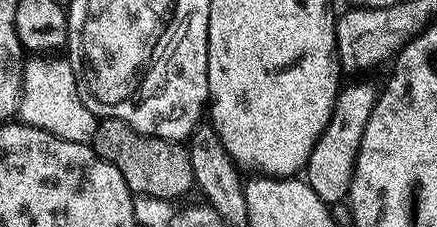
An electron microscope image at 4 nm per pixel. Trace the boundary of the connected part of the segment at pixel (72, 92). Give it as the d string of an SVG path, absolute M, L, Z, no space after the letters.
M30 57L22 69L22 96L17 118L29 127L44 129L64 141L93 144L98 128L98 116L80 101L80 89L76 85L78 72L70 64L69 58Z

